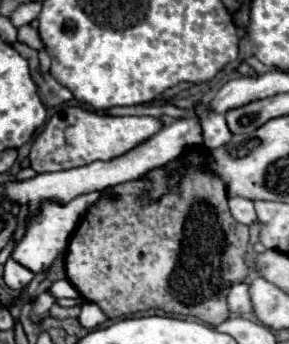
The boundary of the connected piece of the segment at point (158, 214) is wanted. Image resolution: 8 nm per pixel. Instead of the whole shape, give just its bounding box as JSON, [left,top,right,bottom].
[65,169,249,325]

